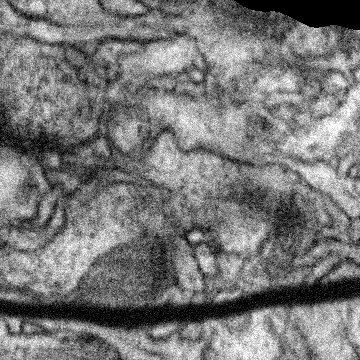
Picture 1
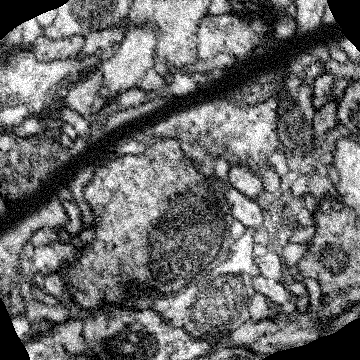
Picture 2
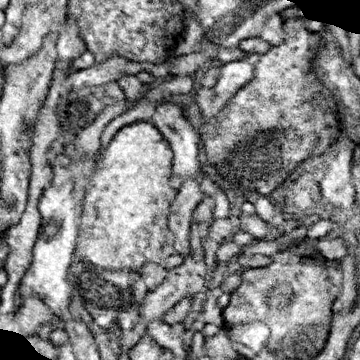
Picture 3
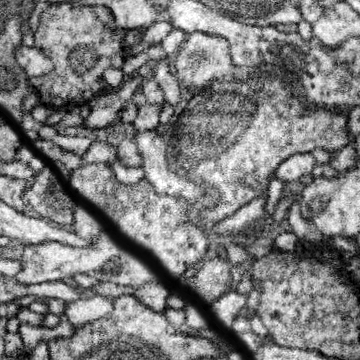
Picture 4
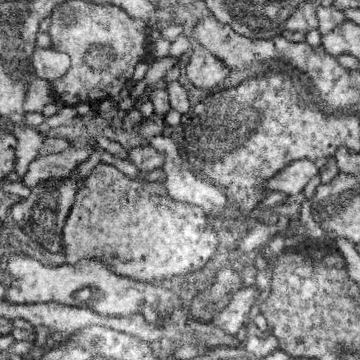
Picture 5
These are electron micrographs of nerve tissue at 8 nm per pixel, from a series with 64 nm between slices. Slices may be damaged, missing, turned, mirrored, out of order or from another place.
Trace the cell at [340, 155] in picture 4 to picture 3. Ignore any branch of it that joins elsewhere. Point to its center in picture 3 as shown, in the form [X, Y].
[272, 31]

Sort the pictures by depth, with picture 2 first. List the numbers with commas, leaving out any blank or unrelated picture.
2, 1, 4, 5, 3

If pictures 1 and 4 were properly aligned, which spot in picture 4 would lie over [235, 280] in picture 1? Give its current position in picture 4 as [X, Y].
[93, 137]

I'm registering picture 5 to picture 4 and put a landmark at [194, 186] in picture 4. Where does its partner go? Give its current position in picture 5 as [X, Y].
[201, 188]

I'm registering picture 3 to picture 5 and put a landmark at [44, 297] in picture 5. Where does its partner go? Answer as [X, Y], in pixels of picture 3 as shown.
[34, 267]

